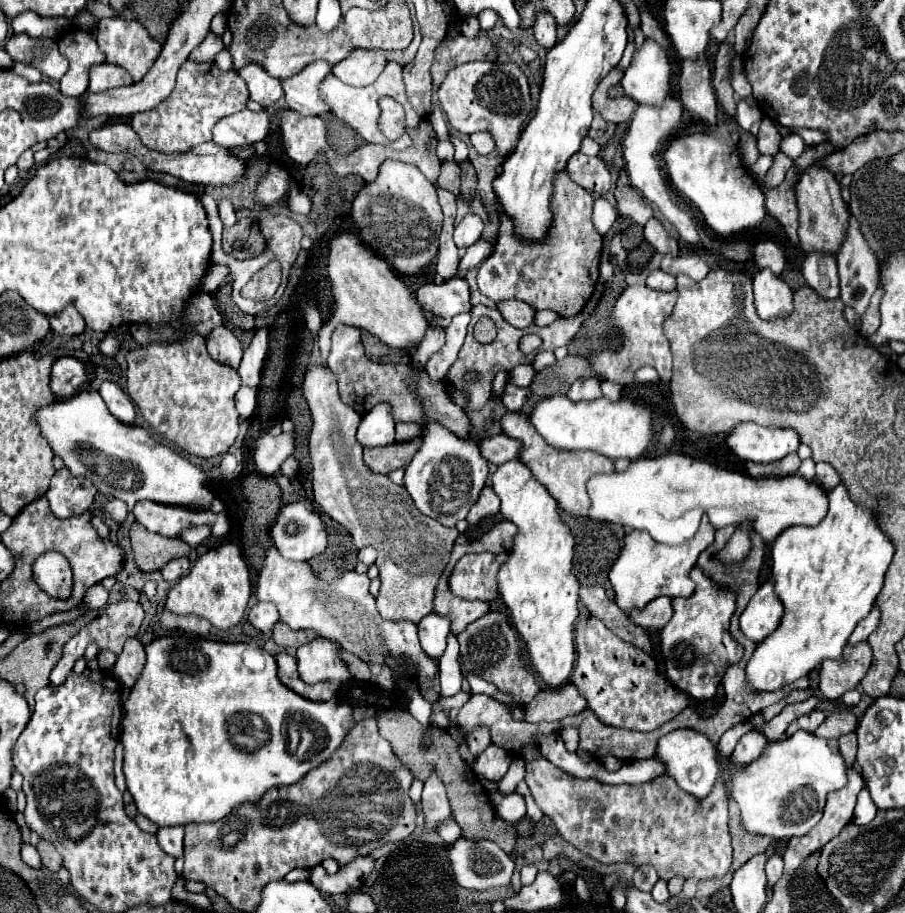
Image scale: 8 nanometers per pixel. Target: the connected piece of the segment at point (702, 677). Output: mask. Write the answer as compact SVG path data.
M699 569L691 571L691 581L695 583L693 595L671 601L673 617L661 629L659 647L667 679L695 699L707 699L715 695L725 663L733 665L735 661L741 661L743 647L729 637L729 619L735 611L735 595L719 589Z

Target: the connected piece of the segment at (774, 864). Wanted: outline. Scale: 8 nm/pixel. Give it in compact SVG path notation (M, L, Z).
M771 855L767 859L767 863L765 863L765 873L767 873L769 887L773 887L779 881L781 873L783 873L783 859L779 855Z

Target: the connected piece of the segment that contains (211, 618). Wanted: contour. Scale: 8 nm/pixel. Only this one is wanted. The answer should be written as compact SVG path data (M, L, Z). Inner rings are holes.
M223 543L217 549L203 553L189 575L181 577L167 593L165 609L175 615L197 615L207 619L217 629L235 627L245 615L247 601L251 597L251 577L249 569L241 557L241 551L235 543Z

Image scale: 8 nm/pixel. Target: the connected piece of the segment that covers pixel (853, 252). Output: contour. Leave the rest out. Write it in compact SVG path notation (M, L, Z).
M851 219L847 239L837 255L837 267L841 279L841 301L853 307L859 317L865 315L869 299L877 289L879 267L867 241L863 241L859 225L855 225L855 219Z

